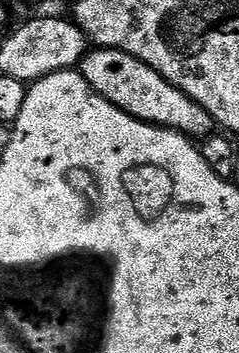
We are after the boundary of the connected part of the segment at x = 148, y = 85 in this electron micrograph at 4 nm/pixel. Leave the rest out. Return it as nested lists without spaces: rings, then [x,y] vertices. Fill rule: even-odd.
[[[92,48],[78,66],[78,72],[109,103],[138,121],[148,121],[151,125],[161,125],[164,129],[176,129],[186,137],[203,139],[212,132],[213,122],[203,108],[189,95],[185,95],[173,83],[169,83],[153,67],[141,63],[133,55],[120,49]]]

